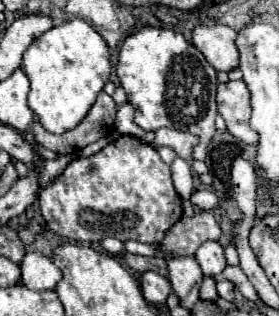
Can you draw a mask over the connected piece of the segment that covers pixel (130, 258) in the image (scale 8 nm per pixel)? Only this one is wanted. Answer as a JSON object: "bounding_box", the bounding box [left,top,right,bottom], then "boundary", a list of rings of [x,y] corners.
{"bounding_box":[118,252,166,276],"boundary":[[[120,252],[118,254],[120,260],[124,260],[126,266],[130,266],[132,270],[136,272],[148,272],[148,270],[154,270],[162,276],[166,276],[166,260],[164,258],[158,258],[158,256],[138,256],[138,254],[130,254],[130,252]]]}

